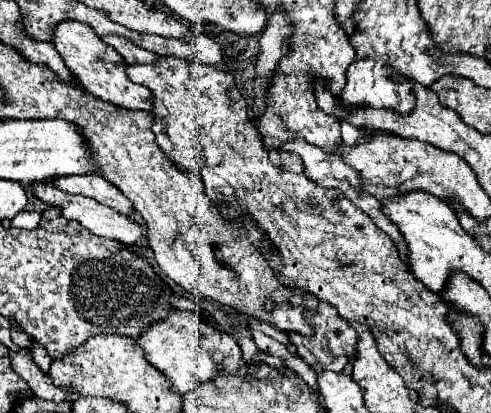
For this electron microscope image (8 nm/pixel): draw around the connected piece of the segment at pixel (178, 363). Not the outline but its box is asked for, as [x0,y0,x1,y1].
[135,308,245,394]

